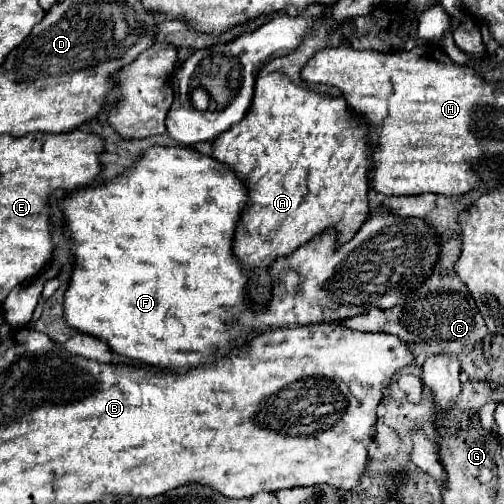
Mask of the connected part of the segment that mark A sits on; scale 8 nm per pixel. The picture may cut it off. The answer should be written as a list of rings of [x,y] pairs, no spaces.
[[[270,64],[260,70],[246,118],[214,140],[212,154],[212,158],[230,164],[248,186],[250,200],[234,236],[234,254],[246,270],[252,272],[254,290],[250,290],[250,298],[254,298],[254,302],[266,302],[266,286],[270,280],[262,274],[276,256],[292,254],[300,244],[330,226],[340,232],[340,242],[346,242],[368,218],[370,172],[374,168],[372,156],[376,152],[376,146],[370,144],[368,138],[370,130],[368,122],[362,122],[362,116],[348,106],[342,94],[334,96],[302,88],[282,70],[272,70]]]

